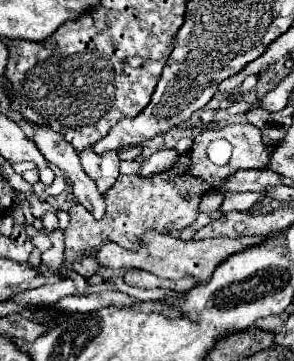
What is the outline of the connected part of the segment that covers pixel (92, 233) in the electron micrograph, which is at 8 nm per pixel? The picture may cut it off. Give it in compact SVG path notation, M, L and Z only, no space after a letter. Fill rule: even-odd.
M232 124L222 130L208 130L204 134L198 134L194 140L194 146L186 154L180 154L174 168L166 172L160 172L148 178L120 174L114 186L104 194L104 202L106 202L104 218L96 220L82 204L74 204L68 210L70 224L64 230L66 268L78 272L84 278L90 278L96 272L98 264L94 262L94 264L78 266L82 252L94 250L102 246L106 240L118 242L120 246L128 250L136 250L140 244L140 236L148 228L154 228L164 234L174 232L174 230L184 230L198 216L198 202L204 192L220 188L222 180L240 168L264 168L268 164L270 152L272 150L264 148L260 130L256 126Z

